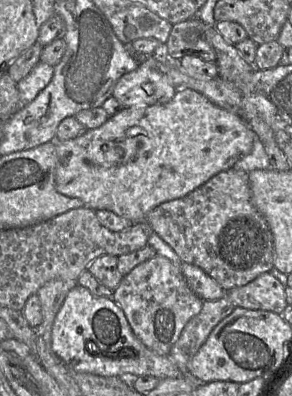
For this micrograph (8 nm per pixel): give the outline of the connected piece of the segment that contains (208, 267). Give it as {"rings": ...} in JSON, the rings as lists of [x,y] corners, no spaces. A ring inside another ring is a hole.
{"rings":[[[221,171],[186,196],[161,203],[145,221],[182,262],[201,268],[225,292],[248,284],[274,267],[273,235],[252,203],[245,171]]]}

